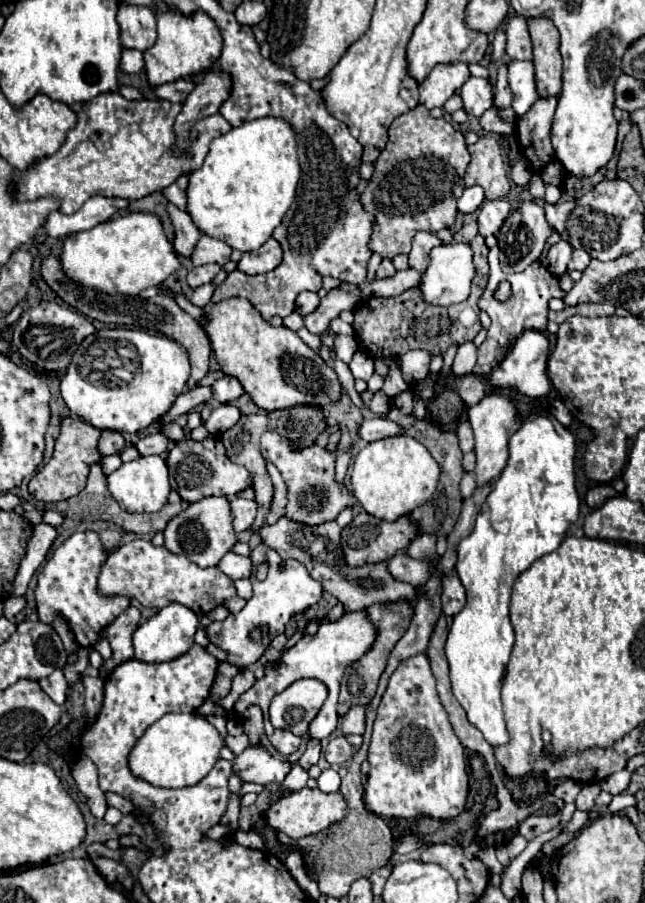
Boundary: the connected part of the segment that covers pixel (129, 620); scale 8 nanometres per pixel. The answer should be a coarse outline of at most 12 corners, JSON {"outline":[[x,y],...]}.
{"outline":[[128,606],[102,636],[112,646],[112,660],[104,662],[100,676],[134,656],[132,634],[140,610]]}

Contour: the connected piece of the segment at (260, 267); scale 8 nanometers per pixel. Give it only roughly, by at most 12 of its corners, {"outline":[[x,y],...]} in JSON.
{"outline":[[274,238],[262,248],[242,254],[238,270],[264,274],[282,262]]}

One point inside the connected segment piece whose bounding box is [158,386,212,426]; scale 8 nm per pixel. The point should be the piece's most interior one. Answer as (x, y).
(188, 400)

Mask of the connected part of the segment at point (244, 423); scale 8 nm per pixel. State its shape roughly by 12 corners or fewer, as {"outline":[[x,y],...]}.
{"outline":[[242,416],[220,436],[226,456],[252,476],[256,504],[270,508],[272,484],[260,454],[268,416]]}

